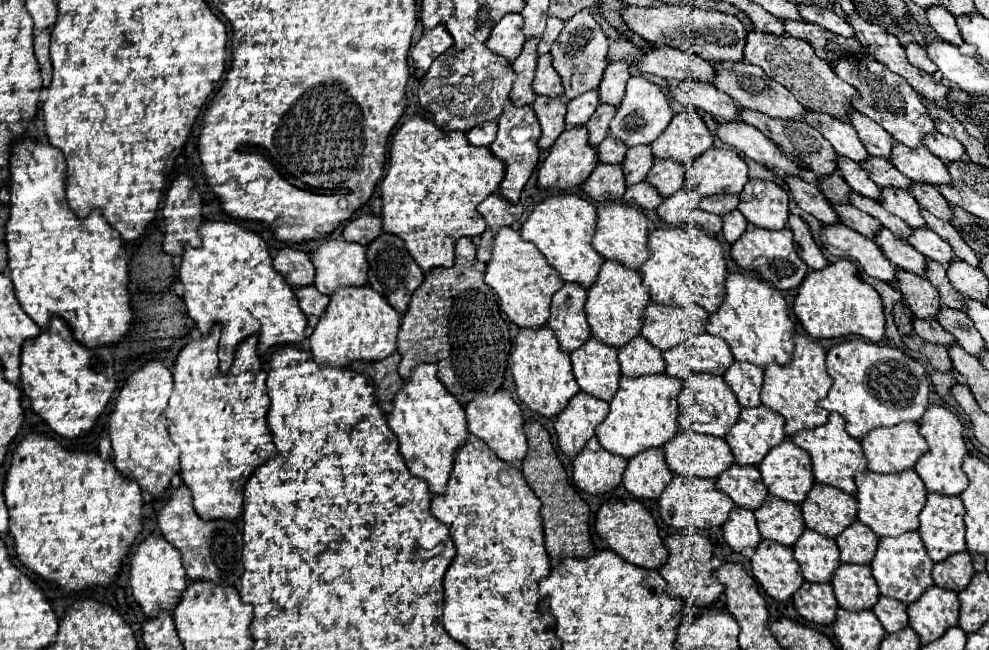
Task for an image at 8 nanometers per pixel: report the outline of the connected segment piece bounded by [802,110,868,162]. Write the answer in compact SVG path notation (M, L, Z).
M814 110L804 112L802 120L808 122L810 126L814 126L832 144L836 154L846 156L854 162L862 162L868 158L868 152L862 146L858 134L856 134L854 126L850 126L850 122L844 122L844 120L838 120L830 114L814 112Z

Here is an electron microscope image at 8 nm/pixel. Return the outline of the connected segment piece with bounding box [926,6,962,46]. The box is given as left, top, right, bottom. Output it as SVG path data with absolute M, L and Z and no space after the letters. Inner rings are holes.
M930 6L926 10L926 18L930 22L930 26L934 28L934 32L948 42L954 42L956 46L962 44L962 36L958 34L958 26L954 22L954 16L944 8L944 6Z

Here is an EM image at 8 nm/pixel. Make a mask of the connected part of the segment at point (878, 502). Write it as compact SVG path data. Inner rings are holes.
M914 470L898 472L898 474L874 474L874 472L862 472L856 478L858 488L858 520L866 524L878 538L886 536L900 536L904 532L918 530L918 514L926 504L928 490L924 488L924 482Z

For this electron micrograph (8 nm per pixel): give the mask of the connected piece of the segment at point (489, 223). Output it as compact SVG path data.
M498 192L490 194L476 210L486 220L486 232L482 234L480 246L492 246L492 240L494 240L496 232L504 226L512 226L522 216L522 206L520 204L514 206L514 204L506 202Z

